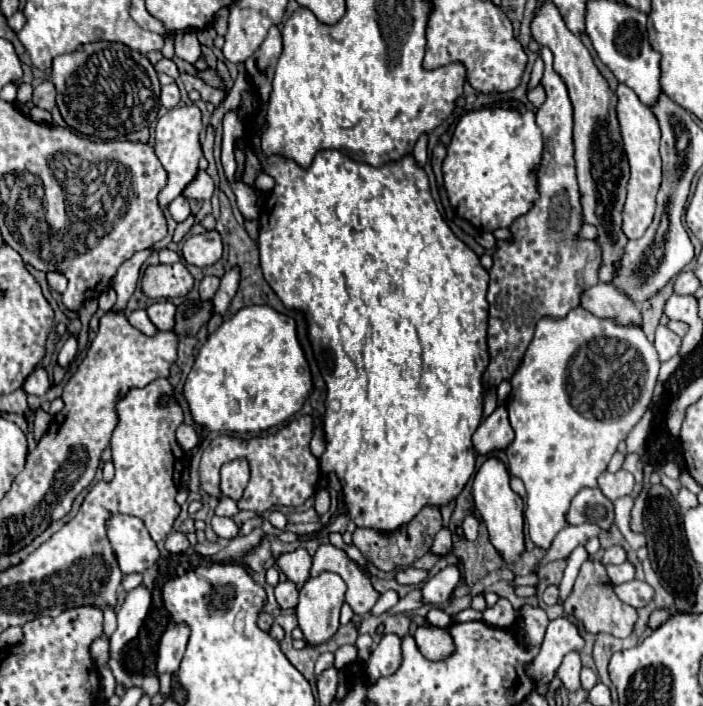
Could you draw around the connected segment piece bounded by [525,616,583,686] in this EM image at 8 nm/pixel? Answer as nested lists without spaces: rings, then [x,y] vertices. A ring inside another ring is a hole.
[[[561,616],[549,622],[541,648],[537,656],[527,664],[525,672],[537,686],[551,682],[563,656],[571,650],[581,650],[581,648],[583,648],[583,638],[577,626],[569,618]]]

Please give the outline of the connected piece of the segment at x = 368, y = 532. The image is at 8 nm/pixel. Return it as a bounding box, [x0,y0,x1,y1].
[353,506,443,572]

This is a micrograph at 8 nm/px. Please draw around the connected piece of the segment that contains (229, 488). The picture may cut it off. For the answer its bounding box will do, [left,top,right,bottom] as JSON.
[221,460,249,500]

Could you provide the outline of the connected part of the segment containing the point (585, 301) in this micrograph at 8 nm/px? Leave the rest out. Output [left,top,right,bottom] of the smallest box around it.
[581,284,641,324]

